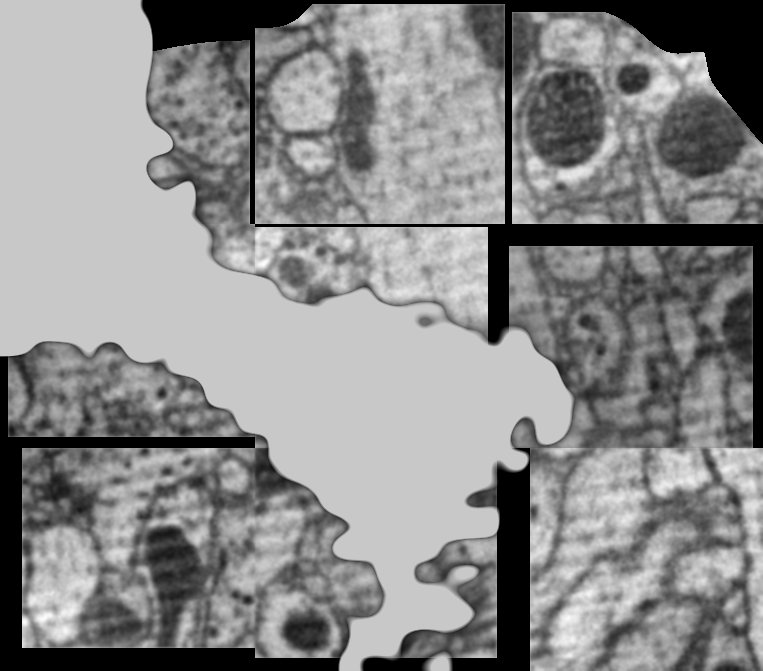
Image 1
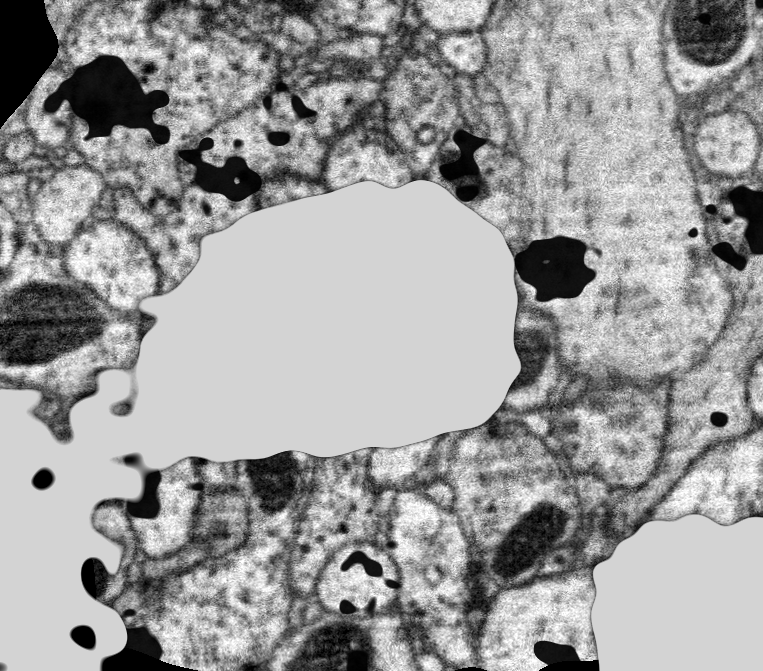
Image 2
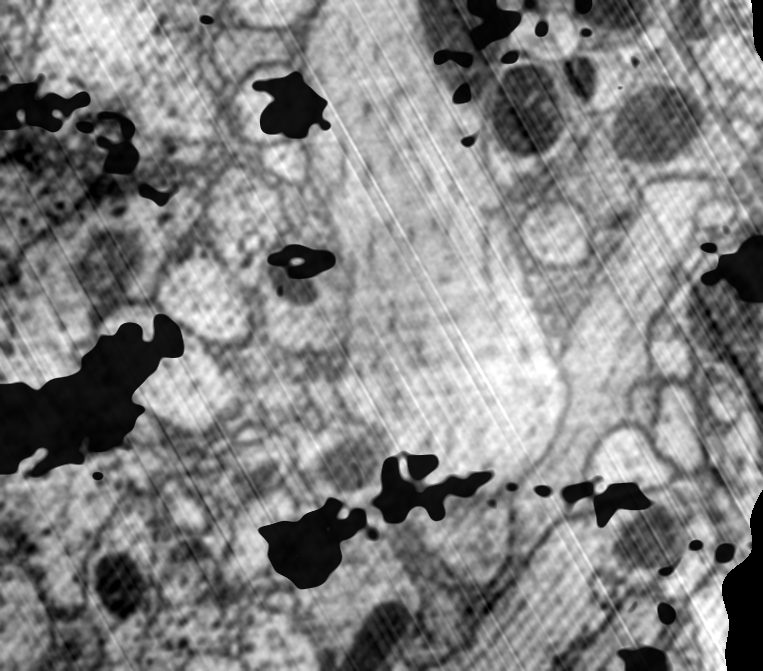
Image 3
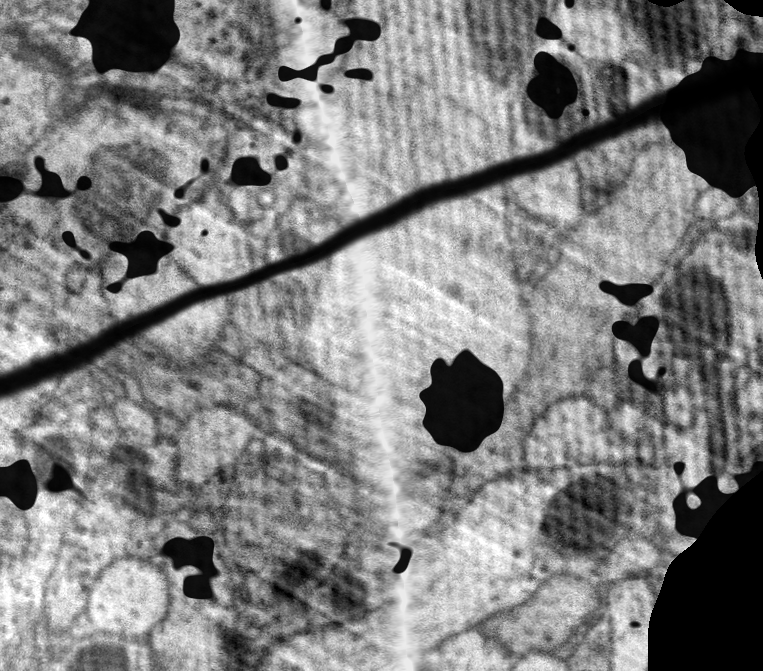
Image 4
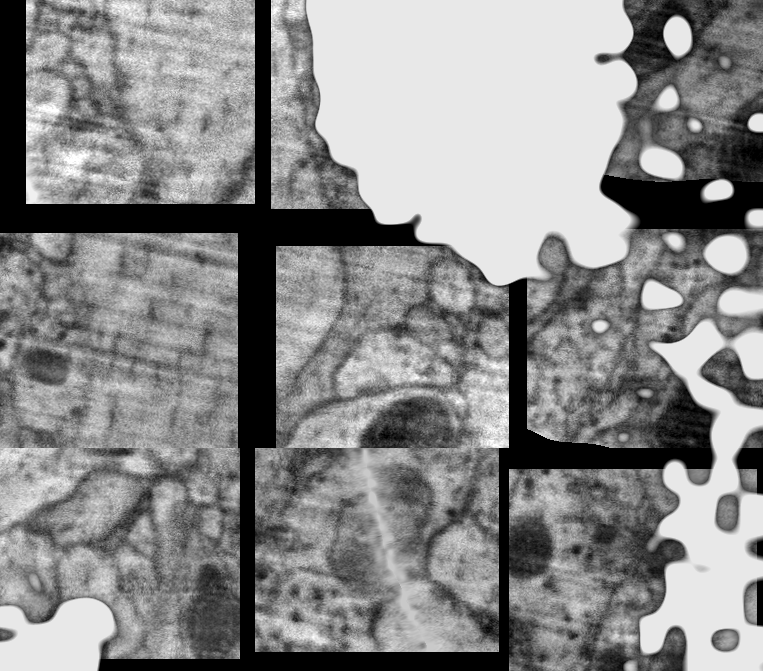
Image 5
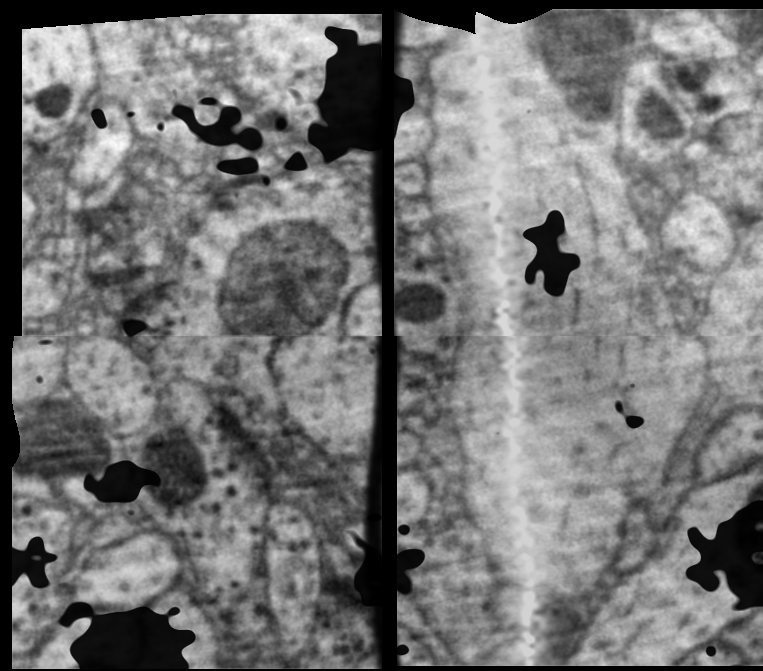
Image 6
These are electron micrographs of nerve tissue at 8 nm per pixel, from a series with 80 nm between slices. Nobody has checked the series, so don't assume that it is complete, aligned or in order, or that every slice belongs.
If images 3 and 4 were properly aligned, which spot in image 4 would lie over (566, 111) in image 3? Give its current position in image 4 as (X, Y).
(596, 117)

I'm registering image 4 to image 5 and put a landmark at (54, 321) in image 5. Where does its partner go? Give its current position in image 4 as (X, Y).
(317, 206)

